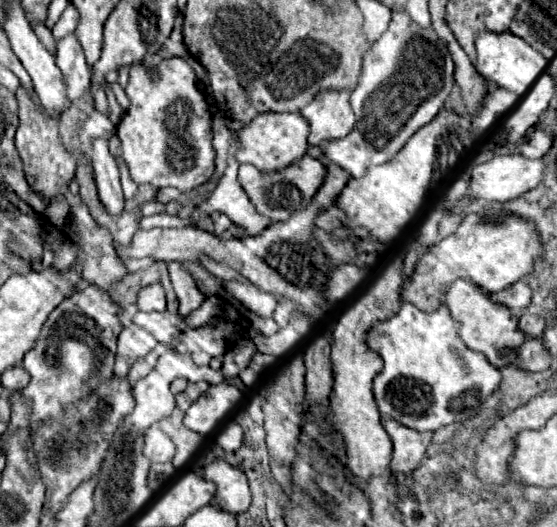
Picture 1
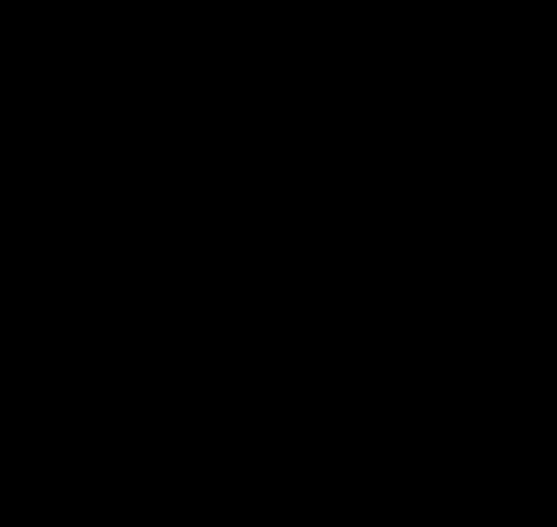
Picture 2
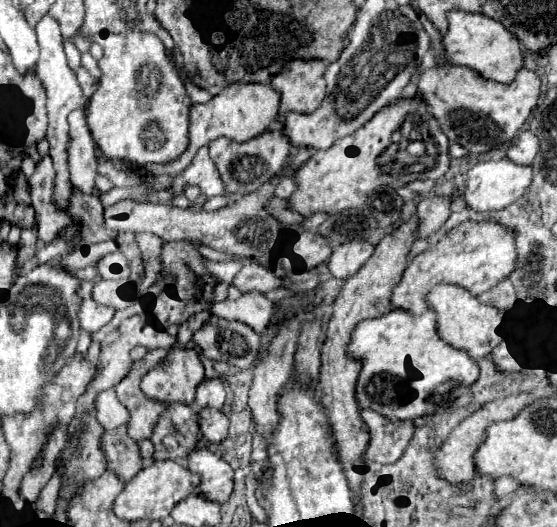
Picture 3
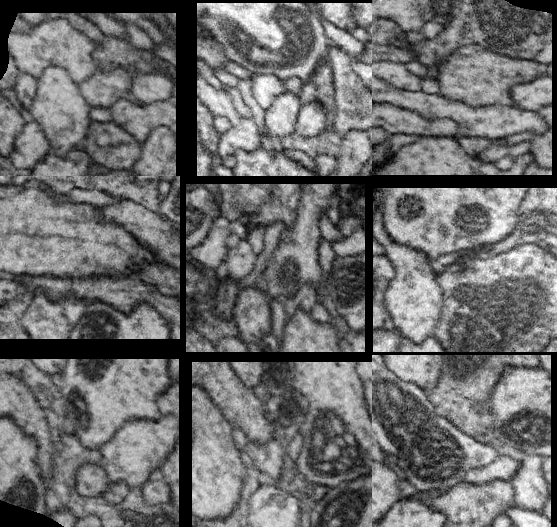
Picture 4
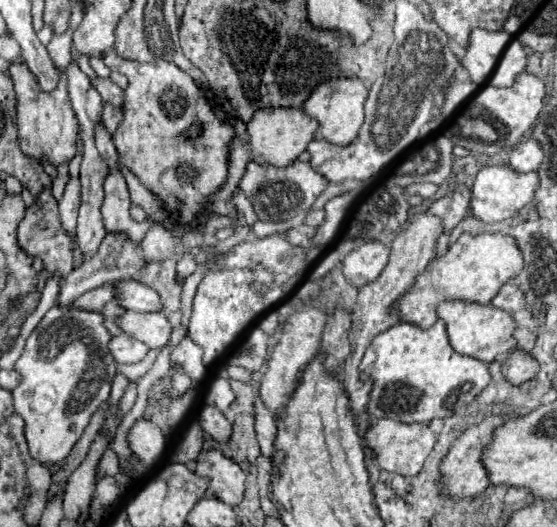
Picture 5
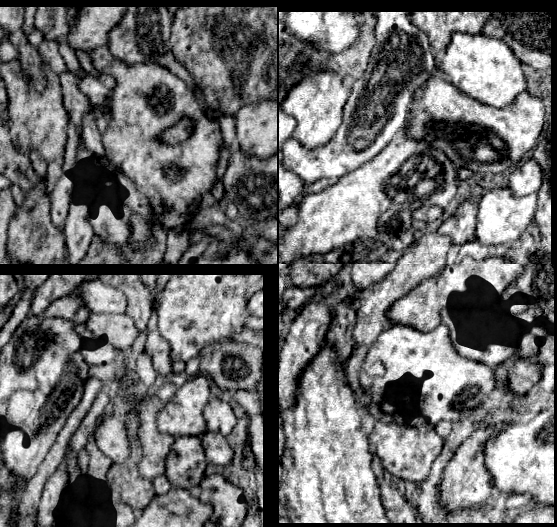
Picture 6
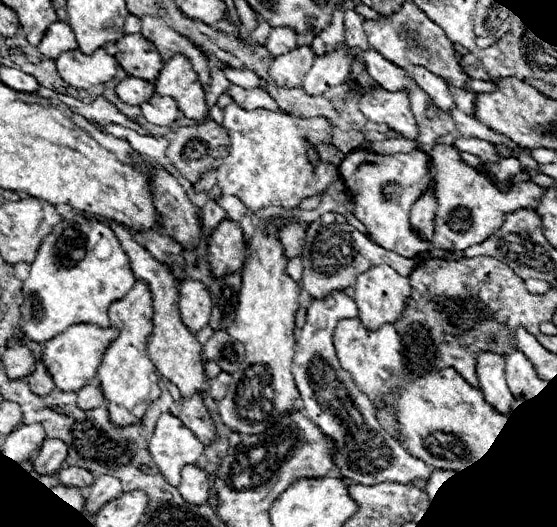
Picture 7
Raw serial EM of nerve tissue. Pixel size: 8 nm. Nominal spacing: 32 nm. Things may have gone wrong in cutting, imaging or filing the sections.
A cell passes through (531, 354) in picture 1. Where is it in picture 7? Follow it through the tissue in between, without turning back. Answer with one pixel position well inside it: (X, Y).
(17, 358)

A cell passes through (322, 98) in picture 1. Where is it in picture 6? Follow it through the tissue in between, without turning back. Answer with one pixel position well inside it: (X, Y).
(317, 103)

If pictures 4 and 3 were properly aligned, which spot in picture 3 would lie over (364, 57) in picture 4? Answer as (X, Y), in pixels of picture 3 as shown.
(33, 232)

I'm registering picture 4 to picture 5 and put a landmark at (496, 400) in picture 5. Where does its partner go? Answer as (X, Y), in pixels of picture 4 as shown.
(63, 444)

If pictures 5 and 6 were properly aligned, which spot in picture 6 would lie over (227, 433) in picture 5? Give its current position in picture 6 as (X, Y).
(230, 459)

